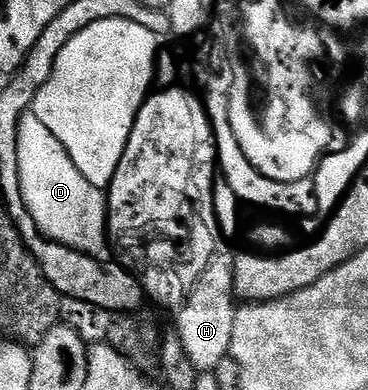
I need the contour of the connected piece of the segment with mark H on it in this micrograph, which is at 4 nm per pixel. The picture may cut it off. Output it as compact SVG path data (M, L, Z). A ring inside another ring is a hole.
M216 255L177 312L177 339L181 346L185 346L185 354L189 354L191 365L200 370L214 370L221 361L228 359L233 342L233 318L237 307L234 262L230 255L223 255Z

